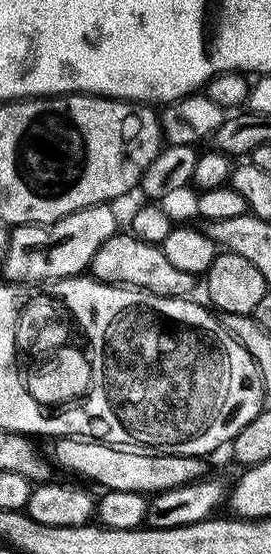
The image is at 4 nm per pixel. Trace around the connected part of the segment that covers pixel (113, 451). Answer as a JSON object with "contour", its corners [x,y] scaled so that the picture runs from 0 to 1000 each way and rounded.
{"contour":[[[232,791],[210,800],[196,832],[266,856],[295,856],[391,888],[487,888],[579,895],[668,877],[705,877],[764,861],[760,841],[731,827],[638,827],[627,816],[513,816],[494,809],[399,805],[384,798]]]}

